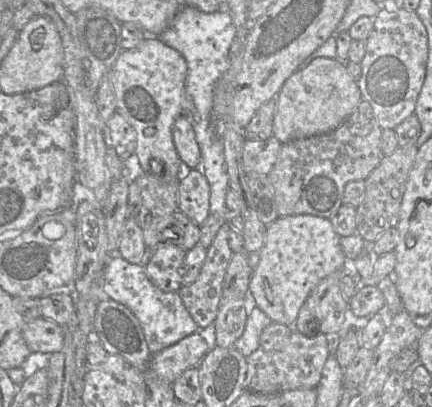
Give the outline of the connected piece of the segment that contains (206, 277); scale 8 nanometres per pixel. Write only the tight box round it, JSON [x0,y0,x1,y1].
[178,220,233,329]

